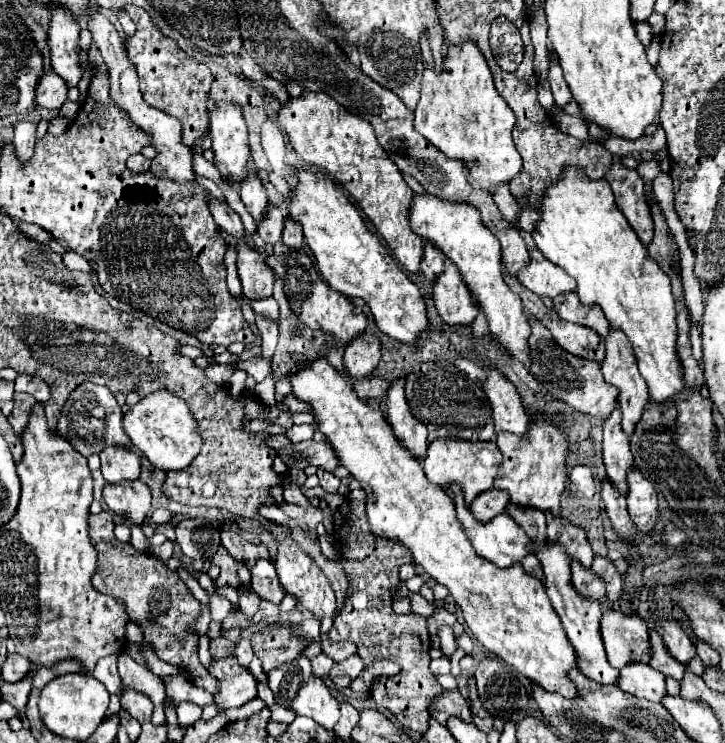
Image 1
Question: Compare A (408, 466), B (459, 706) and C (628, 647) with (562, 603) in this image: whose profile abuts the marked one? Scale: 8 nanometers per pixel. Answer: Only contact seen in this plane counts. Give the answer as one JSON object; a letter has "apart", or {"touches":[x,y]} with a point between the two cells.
{"A":{"touches":[561,623]},"B":"apart","C":{"touches":[604,645]}}

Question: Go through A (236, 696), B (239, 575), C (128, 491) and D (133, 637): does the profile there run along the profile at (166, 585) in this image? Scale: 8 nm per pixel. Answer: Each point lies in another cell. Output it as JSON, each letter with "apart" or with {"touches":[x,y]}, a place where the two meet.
{"A":{"touches":[214,678]},"B":"apart","C":{"touches":[112,514]},"D":{"touches":[139,627]}}

